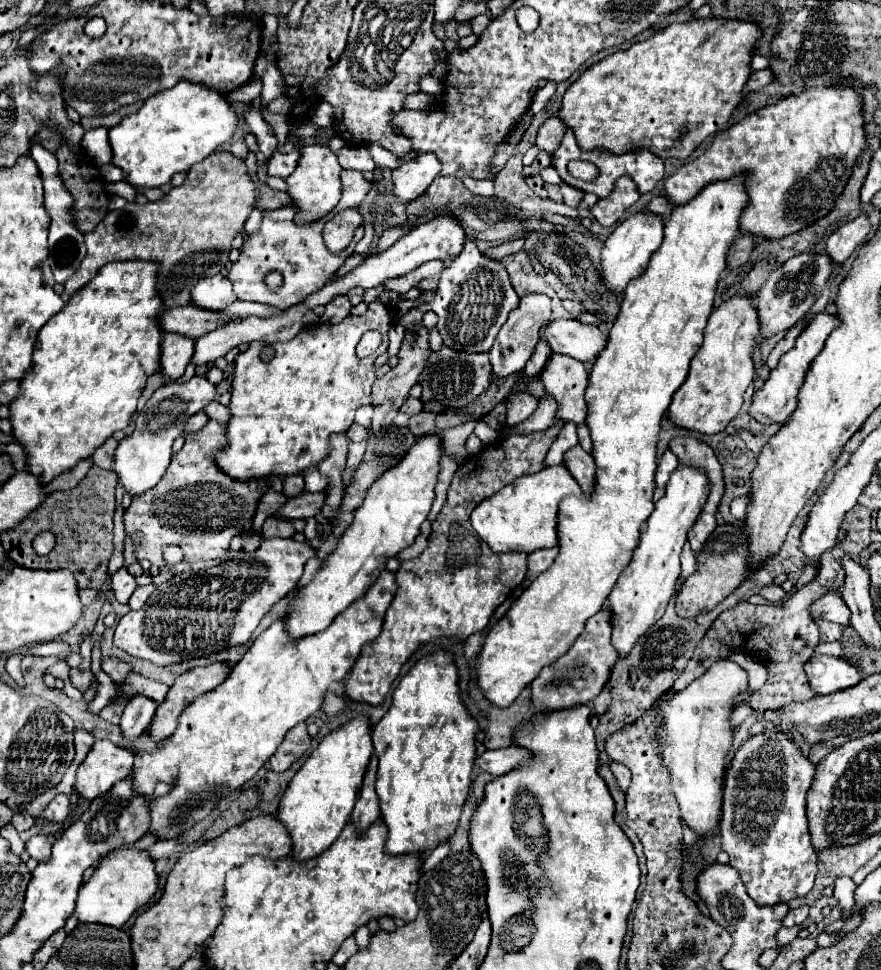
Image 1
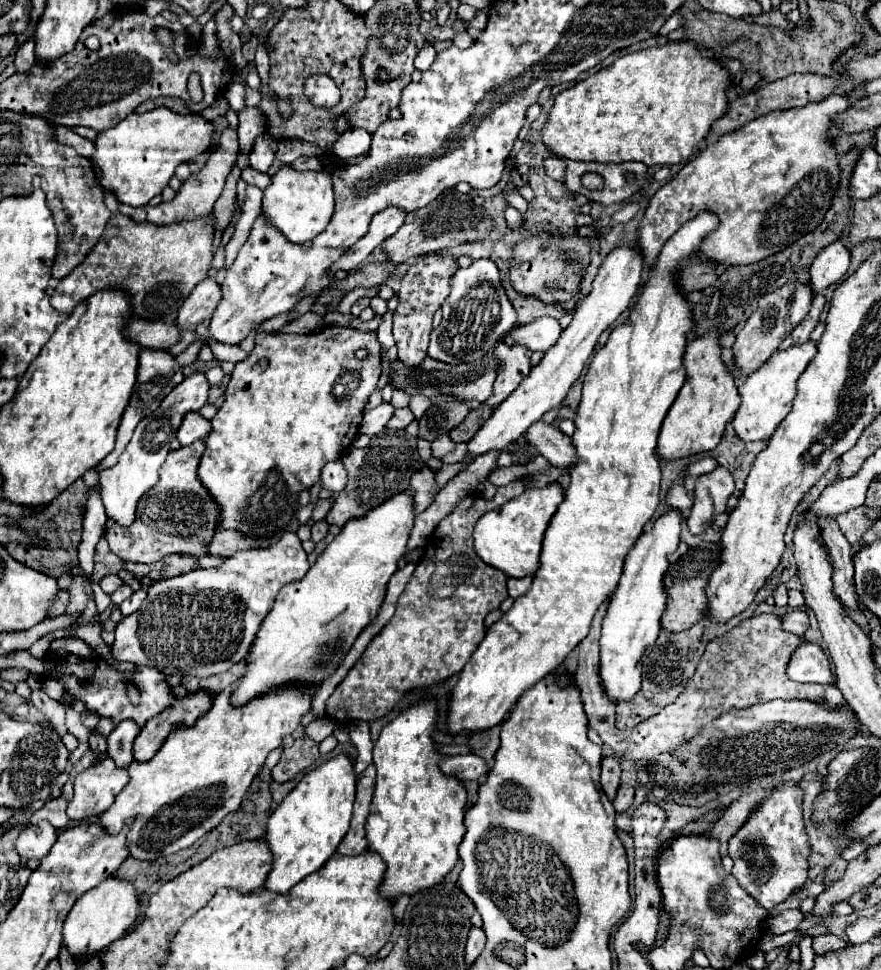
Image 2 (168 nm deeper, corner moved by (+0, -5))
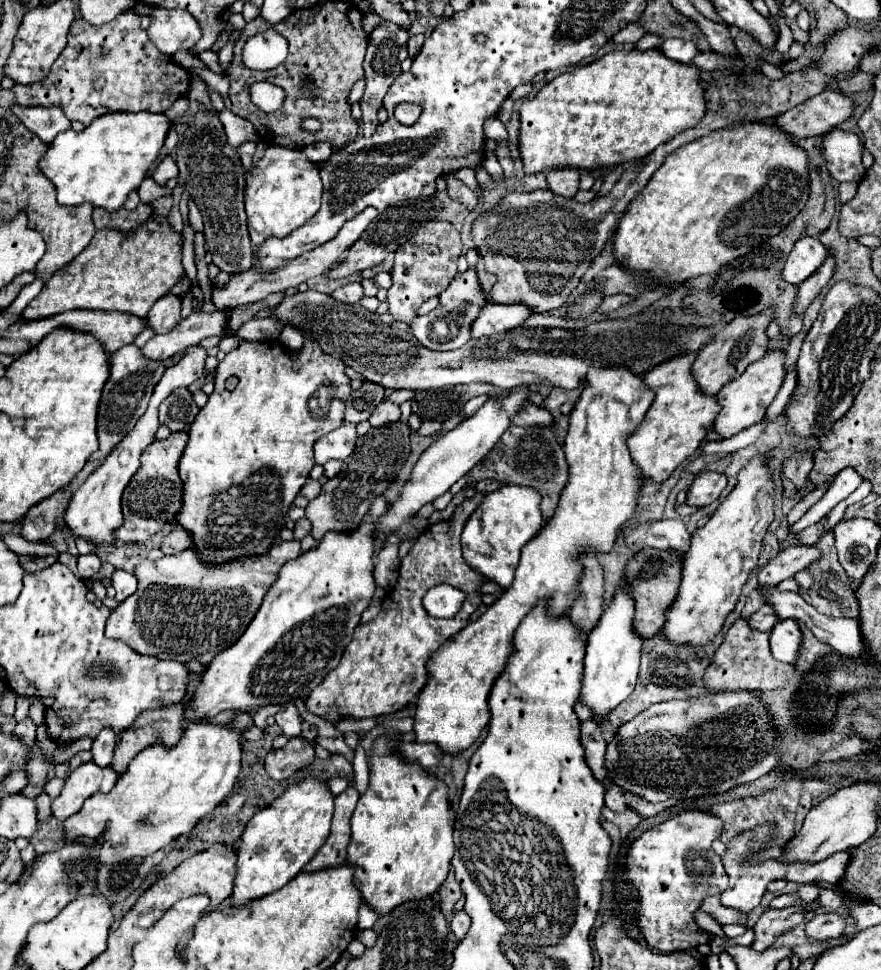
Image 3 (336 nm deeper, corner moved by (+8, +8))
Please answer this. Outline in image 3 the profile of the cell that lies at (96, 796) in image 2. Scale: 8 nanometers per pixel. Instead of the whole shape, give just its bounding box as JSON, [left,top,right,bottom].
[51,760,117,820]

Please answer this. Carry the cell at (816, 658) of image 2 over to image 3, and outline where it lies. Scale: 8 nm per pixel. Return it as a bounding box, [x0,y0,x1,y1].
[771,620,803,664]

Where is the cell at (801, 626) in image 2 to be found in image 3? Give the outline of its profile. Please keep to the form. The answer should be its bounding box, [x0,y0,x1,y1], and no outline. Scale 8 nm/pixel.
[749,604,779,632]

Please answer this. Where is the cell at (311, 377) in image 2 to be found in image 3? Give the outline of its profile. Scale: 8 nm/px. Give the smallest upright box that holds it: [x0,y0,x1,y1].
[177,330,351,564]

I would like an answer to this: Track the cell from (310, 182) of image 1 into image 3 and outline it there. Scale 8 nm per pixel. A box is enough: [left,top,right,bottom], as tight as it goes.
[245,146,323,248]

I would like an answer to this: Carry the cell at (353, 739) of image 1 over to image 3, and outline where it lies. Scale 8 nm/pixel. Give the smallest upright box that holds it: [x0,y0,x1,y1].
[231,774,335,904]

